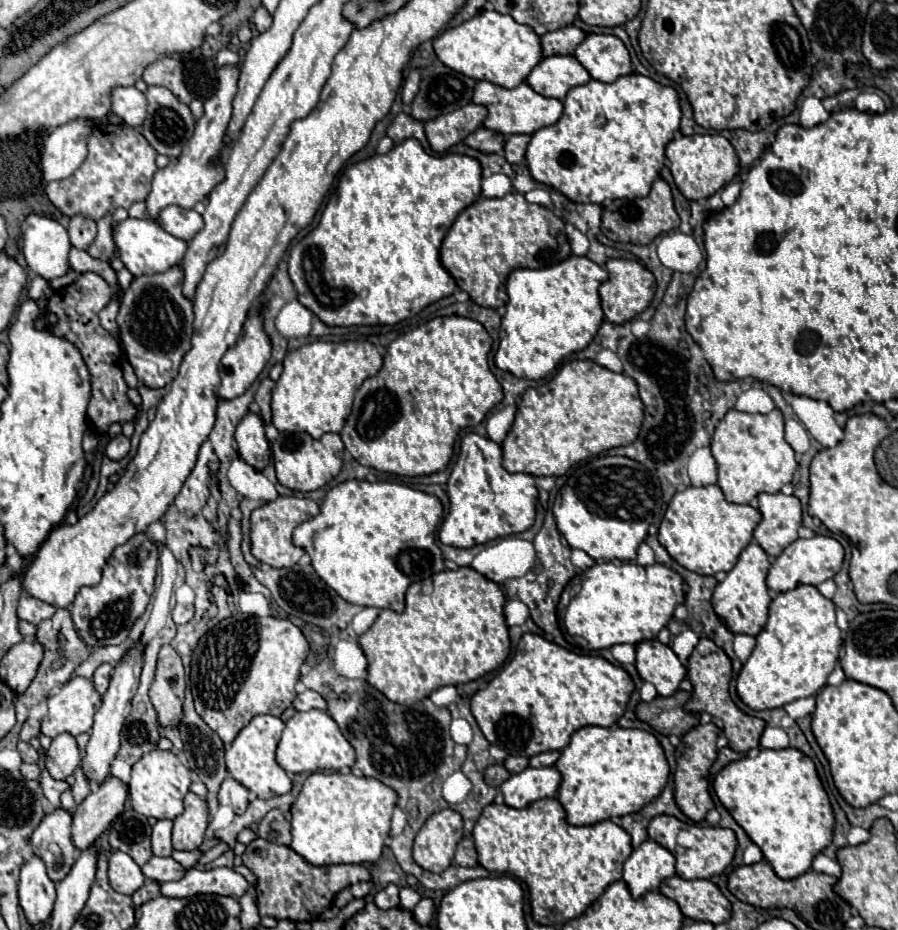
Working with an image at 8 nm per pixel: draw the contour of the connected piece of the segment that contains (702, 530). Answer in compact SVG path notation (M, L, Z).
M688 486L684 492L674 494L668 510L658 528L658 542L668 554L686 570L712 576L716 572L730 572L740 552L752 540L752 532L762 520L762 514L748 504L726 502L722 490L714 486Z

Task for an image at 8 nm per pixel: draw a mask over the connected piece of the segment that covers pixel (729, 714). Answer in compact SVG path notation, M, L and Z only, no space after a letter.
M700 638L698 646L694 648L694 652L688 658L686 670L688 670L688 678L690 678L692 686L694 686L694 690L692 690L692 698L686 702L684 708L688 712L708 712L714 718L714 722L722 728L724 736L728 738L728 746L734 752L746 754L748 750L756 748L760 744L760 734L762 734L766 722L760 720L760 718L754 718L754 716L744 714L730 700L728 684L730 684L730 678L732 678L732 662L724 654L724 650L720 646L716 646L710 638Z

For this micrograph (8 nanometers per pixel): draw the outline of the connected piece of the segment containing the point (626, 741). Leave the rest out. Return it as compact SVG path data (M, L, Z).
M584 726L576 730L554 766L562 776L556 800L564 806L566 822L572 826L596 824L638 812L662 792L670 776L660 742L646 730L620 726Z

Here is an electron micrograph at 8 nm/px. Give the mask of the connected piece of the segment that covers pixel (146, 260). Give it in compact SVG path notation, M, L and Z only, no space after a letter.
M126 218L124 222L120 222L118 226L112 228L112 238L114 238L114 246L118 248L120 260L124 262L124 266L134 274L156 274L156 272L164 272L174 264L180 264L180 260L184 258L186 252L186 242L168 234L166 230L162 230L154 220L150 218Z

